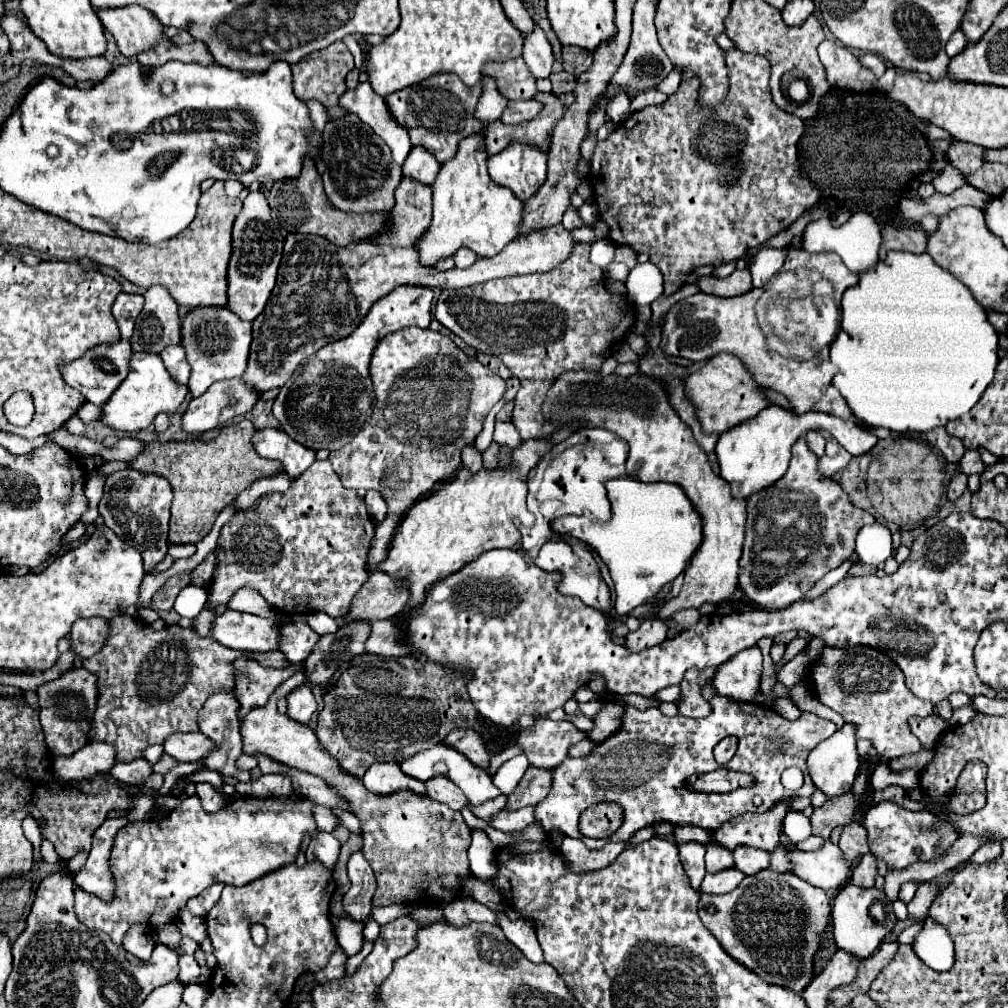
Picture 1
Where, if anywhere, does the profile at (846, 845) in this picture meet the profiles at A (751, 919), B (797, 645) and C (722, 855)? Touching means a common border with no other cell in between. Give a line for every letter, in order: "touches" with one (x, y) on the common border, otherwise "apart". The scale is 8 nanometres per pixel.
A: apart
B: apart
C: apart

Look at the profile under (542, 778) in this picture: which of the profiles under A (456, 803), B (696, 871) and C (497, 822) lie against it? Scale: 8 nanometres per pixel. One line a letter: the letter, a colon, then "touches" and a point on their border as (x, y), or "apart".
A: apart
B: apart
C: touches (518, 809)

